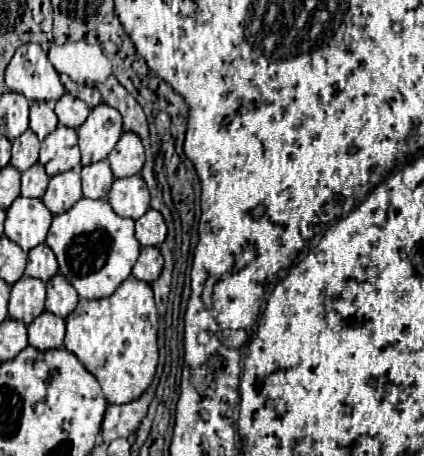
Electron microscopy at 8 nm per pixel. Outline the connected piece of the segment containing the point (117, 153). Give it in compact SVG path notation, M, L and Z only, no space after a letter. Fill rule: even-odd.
M124 131L118 139L116 147L108 155L114 177L130 177L138 175L144 165L144 147L136 133Z

